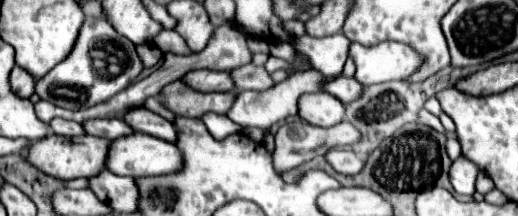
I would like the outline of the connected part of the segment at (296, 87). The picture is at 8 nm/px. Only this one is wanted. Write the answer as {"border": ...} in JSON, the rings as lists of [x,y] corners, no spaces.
{"border":[[[308,68],[304,72],[290,72],[286,80],[278,82],[276,86],[272,88],[266,88],[264,92],[256,92],[256,90],[250,90],[250,92],[240,92],[234,106],[230,108],[230,112],[226,114],[230,120],[234,120],[236,124],[240,126],[256,126],[256,128],[264,128],[266,132],[266,138],[264,138],[262,144],[269,153],[274,151],[274,136],[270,134],[270,128],[280,122],[280,120],[286,120],[288,116],[294,116],[298,114],[298,98],[304,94],[304,92],[318,92],[322,90],[324,86],[324,80],[334,80],[336,76],[322,76],[318,70],[314,68]]]}

